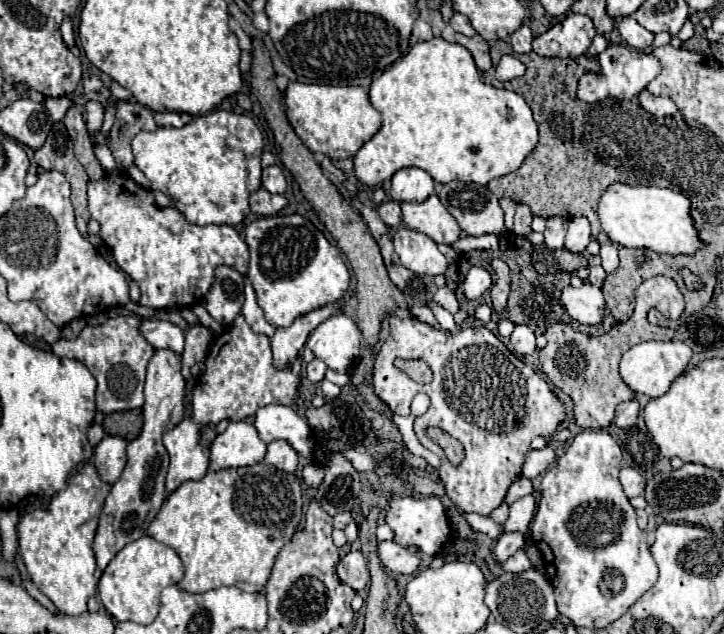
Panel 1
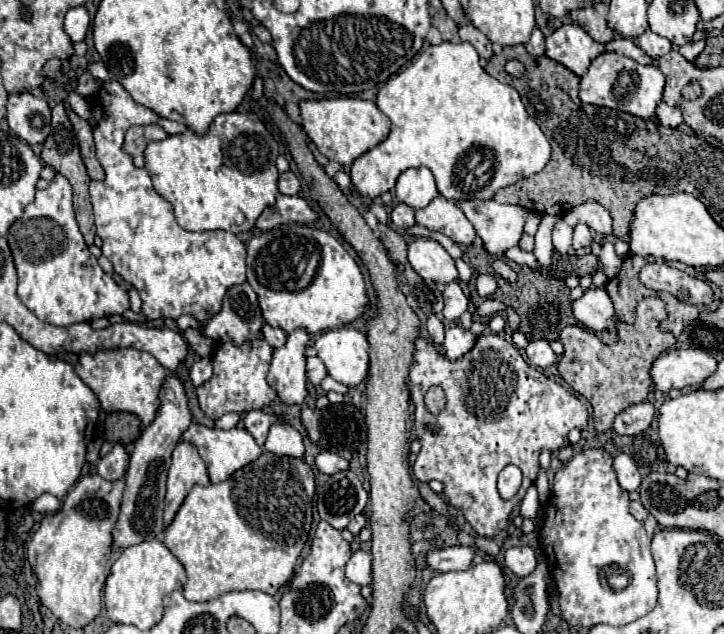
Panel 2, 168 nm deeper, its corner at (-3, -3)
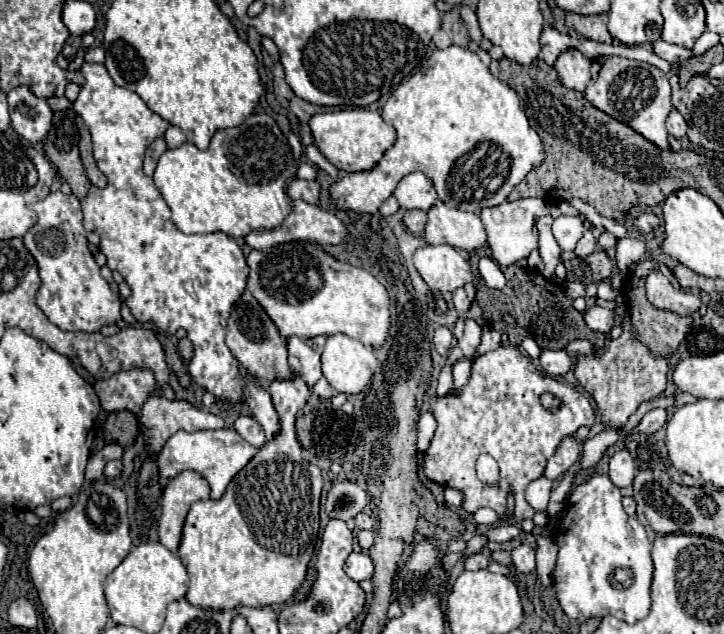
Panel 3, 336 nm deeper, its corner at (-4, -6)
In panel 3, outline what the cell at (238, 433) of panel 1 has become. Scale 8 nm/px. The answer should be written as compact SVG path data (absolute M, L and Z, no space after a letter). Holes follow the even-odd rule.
M222 428L222 430L198 430L198 432L176 432L162 448L160 452L160 484L166 486L170 478L174 478L182 470L196 470L200 472L208 484L210 484L210 498L218 500L228 482L250 462L250 458L258 450L250 446L234 428Z

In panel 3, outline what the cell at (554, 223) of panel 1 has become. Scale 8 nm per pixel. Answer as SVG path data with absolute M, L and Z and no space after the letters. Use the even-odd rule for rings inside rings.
M558 216L552 224L552 234L560 246L560 250L574 250L576 242L584 234L584 224L582 218L574 216Z

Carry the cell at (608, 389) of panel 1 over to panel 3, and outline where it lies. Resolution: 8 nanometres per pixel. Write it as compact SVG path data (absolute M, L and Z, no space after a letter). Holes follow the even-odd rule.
M618 304L614 312L618 312L620 316L622 334L610 342L602 356L598 356L596 352L578 356L574 360L574 376L580 386L594 398L604 426L622 428L628 422L630 414L634 414L644 400L652 400L664 392L668 360L664 356L656 356L646 344L636 338L630 326L630 316L624 306Z

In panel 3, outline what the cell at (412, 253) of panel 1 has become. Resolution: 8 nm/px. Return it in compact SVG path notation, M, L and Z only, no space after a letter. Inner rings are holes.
M426 244L414 252L414 266L422 280L440 292L454 292L472 282L470 264L448 244Z

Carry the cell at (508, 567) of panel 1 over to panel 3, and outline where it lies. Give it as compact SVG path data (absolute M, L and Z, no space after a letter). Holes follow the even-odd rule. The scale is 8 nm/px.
M520 544L518 548L512 550L512 566L516 568L518 574L530 574L536 568L536 558L534 558L534 548Z

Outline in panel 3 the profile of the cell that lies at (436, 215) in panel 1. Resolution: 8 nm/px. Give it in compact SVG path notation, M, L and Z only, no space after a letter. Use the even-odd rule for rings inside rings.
M436 200L428 210L428 222L424 230L428 244L450 244L462 250L478 250L486 246L486 232L476 214L448 208L442 200Z

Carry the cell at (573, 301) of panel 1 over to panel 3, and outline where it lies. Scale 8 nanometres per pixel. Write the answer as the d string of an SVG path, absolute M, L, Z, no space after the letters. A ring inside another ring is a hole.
M594 304L594 306L586 308L586 312L584 312L584 322L588 324L590 330L608 334L608 332L612 330L612 326L614 326L614 310Z

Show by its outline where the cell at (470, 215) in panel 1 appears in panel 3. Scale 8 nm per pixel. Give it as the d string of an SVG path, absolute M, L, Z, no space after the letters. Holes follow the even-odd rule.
M526 198L518 202L504 202L496 208L482 208L480 220L488 234L488 246L492 250L492 260L500 266L516 264L518 260L526 258L532 250L538 248L538 232L536 232L536 220L544 214L550 214L550 206L540 198Z

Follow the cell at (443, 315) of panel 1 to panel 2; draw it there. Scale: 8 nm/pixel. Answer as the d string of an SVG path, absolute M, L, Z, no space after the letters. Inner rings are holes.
M449 323L447 331L445 331L445 357L449 361L457 361L461 359L467 351L471 351L475 345L475 335L467 329L463 329L459 323Z

